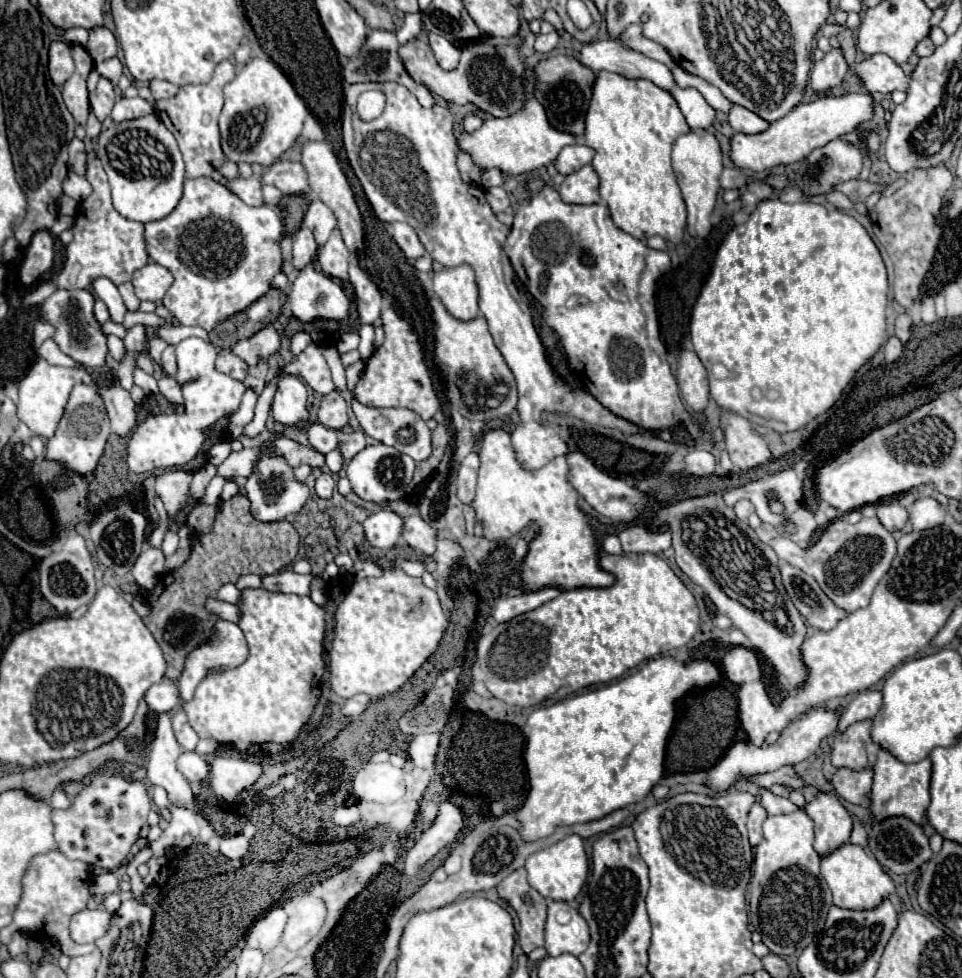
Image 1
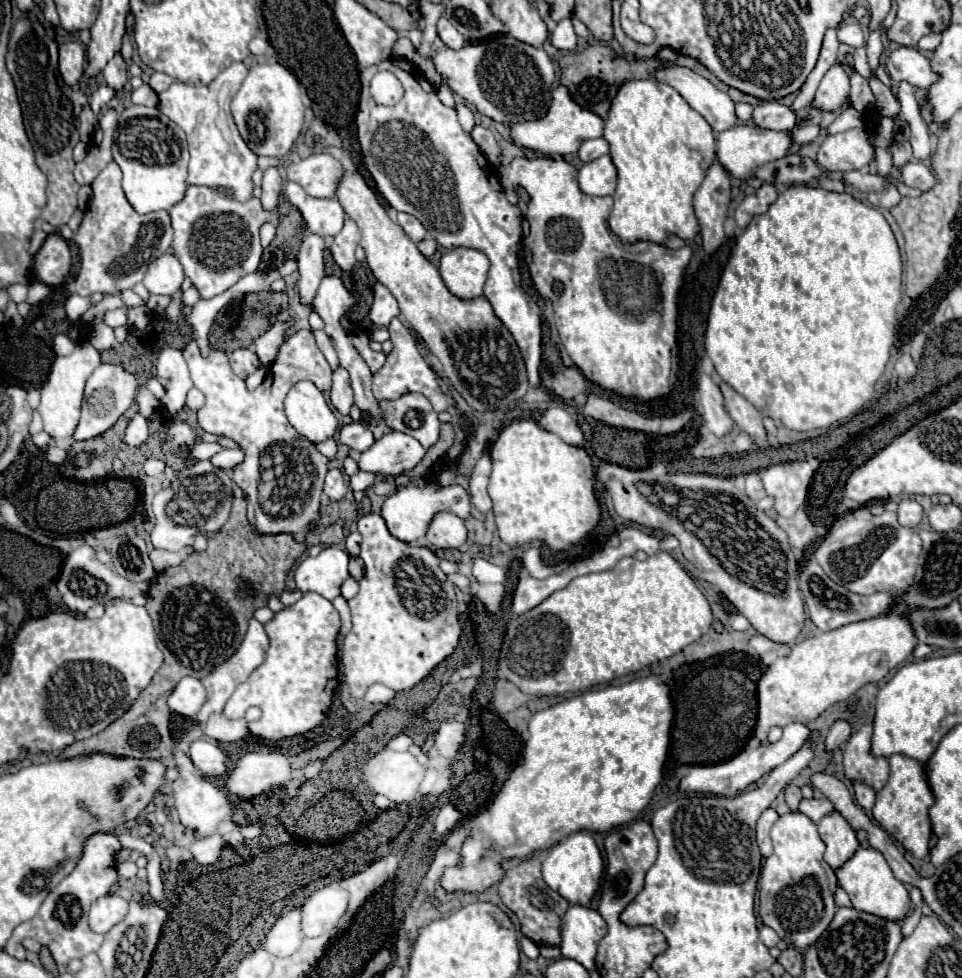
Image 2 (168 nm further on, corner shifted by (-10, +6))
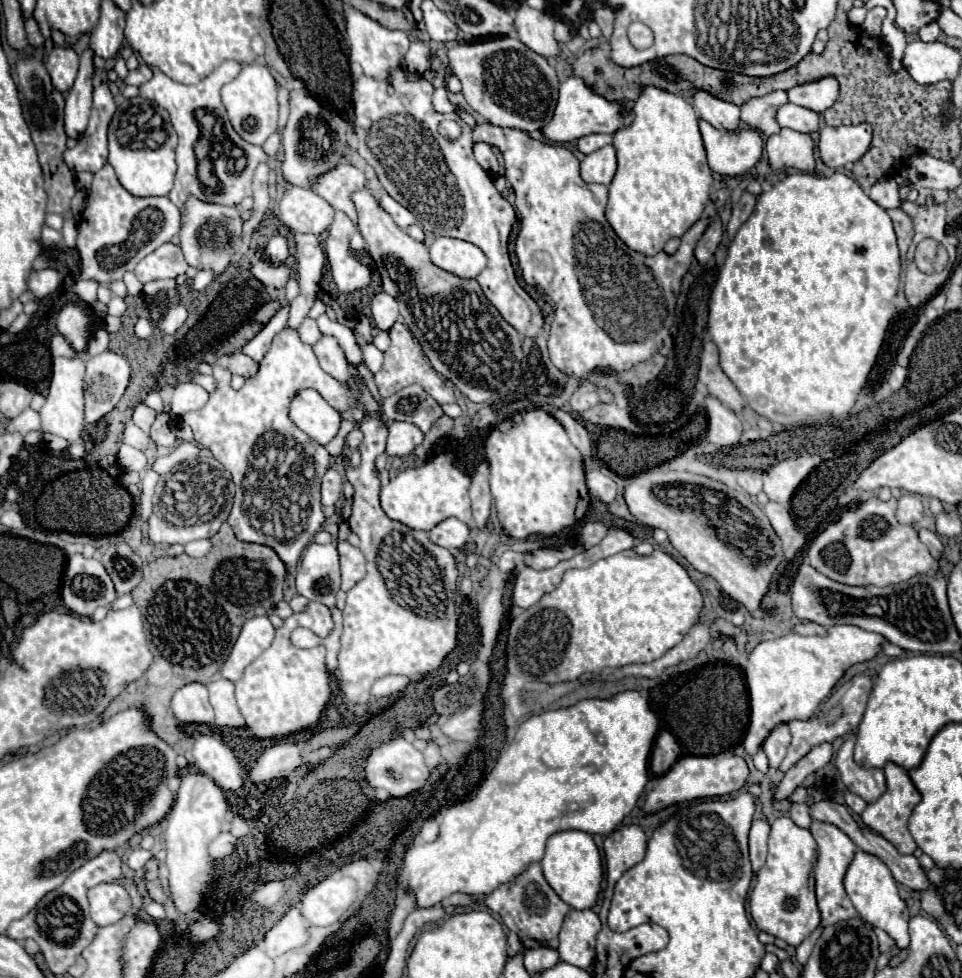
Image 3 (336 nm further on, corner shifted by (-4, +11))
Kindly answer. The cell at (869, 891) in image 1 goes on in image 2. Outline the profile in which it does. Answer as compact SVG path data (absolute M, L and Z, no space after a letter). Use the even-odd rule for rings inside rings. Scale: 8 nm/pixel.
M858 847L856 853L836 869L836 877L840 887L848 893L852 907L858 911L866 911L884 919L904 919L908 905L910 905L910 895L904 887L902 881L898 881L888 867L884 855L874 849L874 847Z

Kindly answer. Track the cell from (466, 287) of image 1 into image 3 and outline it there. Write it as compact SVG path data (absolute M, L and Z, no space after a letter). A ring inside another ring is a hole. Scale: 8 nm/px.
M446 236L434 240L430 246L430 260L460 278L476 278L486 268L486 254L478 246Z

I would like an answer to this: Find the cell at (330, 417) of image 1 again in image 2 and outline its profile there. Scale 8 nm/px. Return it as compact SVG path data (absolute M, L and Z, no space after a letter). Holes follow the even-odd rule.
M338 367L332 375L332 389L330 389L330 401L336 407L340 415L348 415L350 407L354 403L354 393L350 387L350 377L348 371Z

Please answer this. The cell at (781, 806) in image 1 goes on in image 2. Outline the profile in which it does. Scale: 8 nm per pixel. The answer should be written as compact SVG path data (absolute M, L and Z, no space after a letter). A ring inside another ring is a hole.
M822 797L822 799L802 799L798 805L798 811L808 815L814 823L818 823L822 819L822 815L828 815L830 811L834 811L834 805Z

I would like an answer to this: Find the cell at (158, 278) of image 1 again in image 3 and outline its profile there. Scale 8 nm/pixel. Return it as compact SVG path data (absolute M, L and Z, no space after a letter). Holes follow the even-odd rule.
M166 242L154 252L150 252L134 270L138 280L142 284L158 280L158 278L178 278L188 270L188 262L184 260L184 254L180 246Z

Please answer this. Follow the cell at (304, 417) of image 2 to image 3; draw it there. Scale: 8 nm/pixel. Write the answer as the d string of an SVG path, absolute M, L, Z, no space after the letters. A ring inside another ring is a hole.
M302 390L290 406L290 418L312 440L326 446L340 430L342 416L316 390Z

